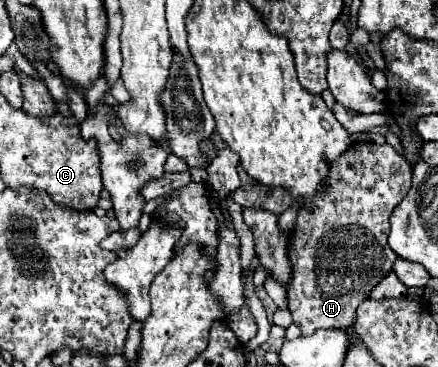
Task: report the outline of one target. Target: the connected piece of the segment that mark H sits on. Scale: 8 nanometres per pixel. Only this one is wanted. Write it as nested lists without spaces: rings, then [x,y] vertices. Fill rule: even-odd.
[[[352,143],[332,165],[324,189],[318,197],[308,199],[298,211],[296,229],[288,241],[288,257],[292,263],[292,281],[288,285],[288,311],[302,335],[312,335],[318,329],[348,329],[356,321],[356,307],[368,299],[374,285],[392,271],[396,253],[388,245],[390,215],[406,197],[412,181],[412,165],[398,155],[388,143],[376,145]]]

